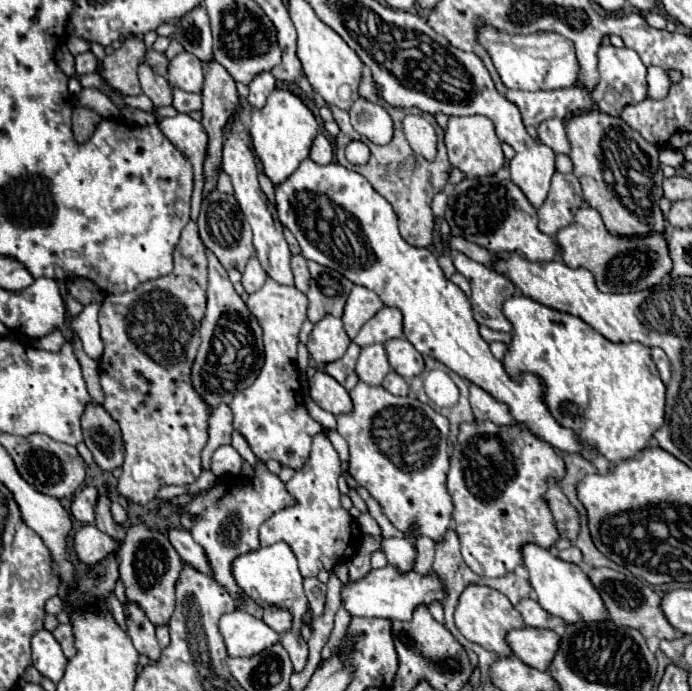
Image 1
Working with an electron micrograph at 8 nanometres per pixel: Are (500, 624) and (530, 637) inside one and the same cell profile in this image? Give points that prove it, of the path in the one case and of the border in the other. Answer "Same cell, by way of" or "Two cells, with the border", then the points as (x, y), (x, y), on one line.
Two cells, with the border (512, 655), (511, 648), (509, 648), (508, 644), (504, 641), (504, 635), (508, 633), (510, 629), (524, 628), (524, 625)

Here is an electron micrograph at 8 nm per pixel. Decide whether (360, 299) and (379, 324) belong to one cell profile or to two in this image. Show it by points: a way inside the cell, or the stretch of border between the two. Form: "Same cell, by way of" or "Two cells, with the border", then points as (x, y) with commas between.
Two cells, with the border (354, 341), (361, 326), (381, 310), (384, 305)

